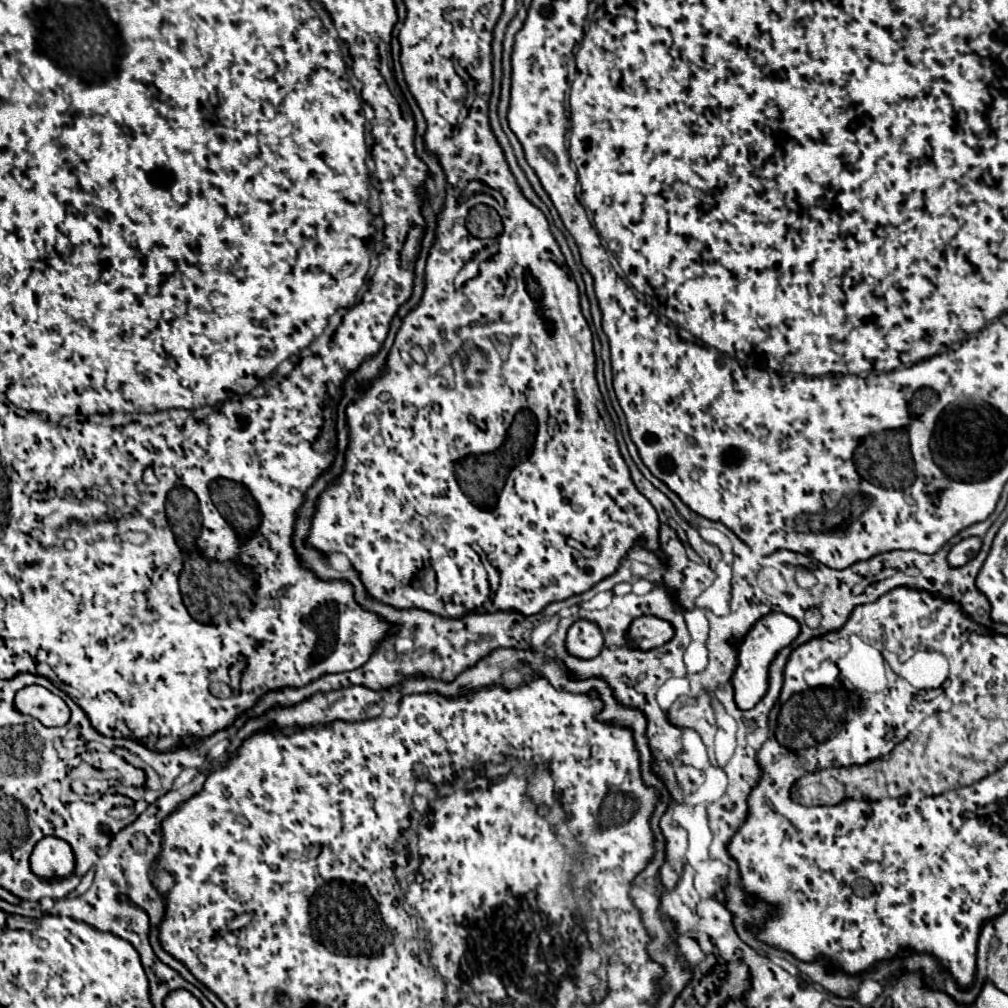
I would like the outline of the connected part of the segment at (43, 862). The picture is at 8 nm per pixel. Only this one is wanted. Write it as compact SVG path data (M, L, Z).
M54 836L42 838L30 856L32 872L46 880L58 880L74 872L74 854L72 848Z

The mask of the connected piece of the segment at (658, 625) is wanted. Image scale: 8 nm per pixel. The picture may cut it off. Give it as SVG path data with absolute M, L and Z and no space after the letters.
M654 616L636 618L630 624L630 630L626 632L630 648L638 648L638 650L658 648L658 646L666 644L672 636L674 636L672 626L666 620L660 620Z

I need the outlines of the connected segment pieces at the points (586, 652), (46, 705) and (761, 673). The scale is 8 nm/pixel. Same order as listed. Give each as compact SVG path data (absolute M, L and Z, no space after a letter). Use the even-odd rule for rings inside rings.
M578 620L570 626L566 636L566 650L576 658L594 658L604 648L604 638L594 622Z
M26 686L18 690L14 708L20 714L40 720L44 726L64 726L70 720L70 710L64 700L42 686Z
M772 612L772 614L766 614L764 618L760 618L746 634L746 638L740 642L738 646L738 640L732 640L732 644L736 646L738 650L738 666L732 674L732 686L734 686L734 702L740 710L750 710L758 704L758 700L766 694L768 690L768 666L770 662L774 660L774 656L784 648L788 646L800 632L800 626L794 618L786 616L786 614L778 614L778 612Z

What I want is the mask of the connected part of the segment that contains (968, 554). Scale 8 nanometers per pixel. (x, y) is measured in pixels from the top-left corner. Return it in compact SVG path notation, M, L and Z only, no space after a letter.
M970 536L970 538L960 540L960 542L950 550L950 554L948 554L950 566L954 566L954 568L964 566L968 560L972 560L972 558L978 554L980 546L982 546L982 540L980 540L978 536Z

